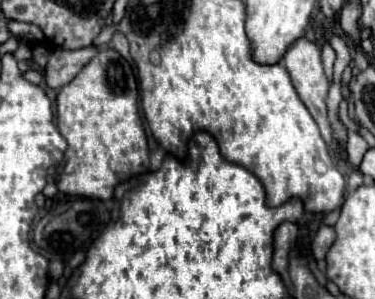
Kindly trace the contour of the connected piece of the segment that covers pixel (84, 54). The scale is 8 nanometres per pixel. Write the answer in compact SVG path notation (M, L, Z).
M88 46L88 48L80 48L80 50L50 50L50 58L46 64L46 72L44 72L44 80L48 84L48 88L62 88L64 84L68 84L86 64L88 60L98 52L98 48Z

